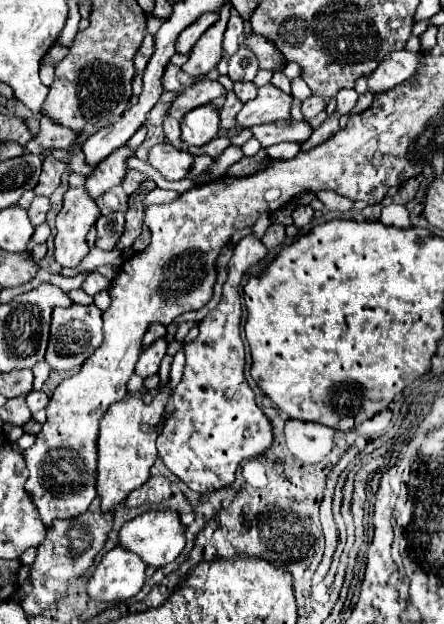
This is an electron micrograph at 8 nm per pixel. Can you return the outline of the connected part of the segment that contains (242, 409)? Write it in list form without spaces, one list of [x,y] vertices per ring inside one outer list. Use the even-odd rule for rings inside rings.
[[[252,235],[240,239],[234,247],[222,301],[200,321],[200,335],[184,345],[184,375],[166,405],[164,423],[156,429],[160,459],[198,493],[230,487],[238,467],[262,457],[274,443],[272,423],[256,405],[254,391],[244,377],[244,343],[240,337],[240,289],[250,269],[256,267],[266,253],[262,241]]]

